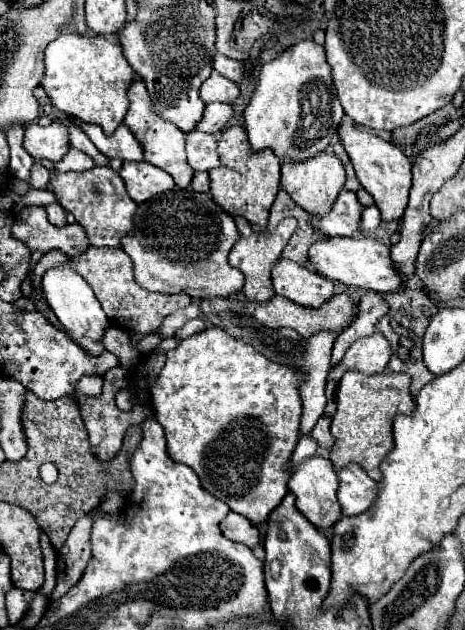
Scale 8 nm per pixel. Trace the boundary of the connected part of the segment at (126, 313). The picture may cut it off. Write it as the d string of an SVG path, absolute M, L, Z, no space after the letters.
M89 247L83 255L73 259L73 269L81 273L83 279L91 285L107 317L125 331L153 333L169 313L191 303L189 295L185 293L163 295L139 287L131 275L131 259L125 255L125 251L121 251L121 247Z

